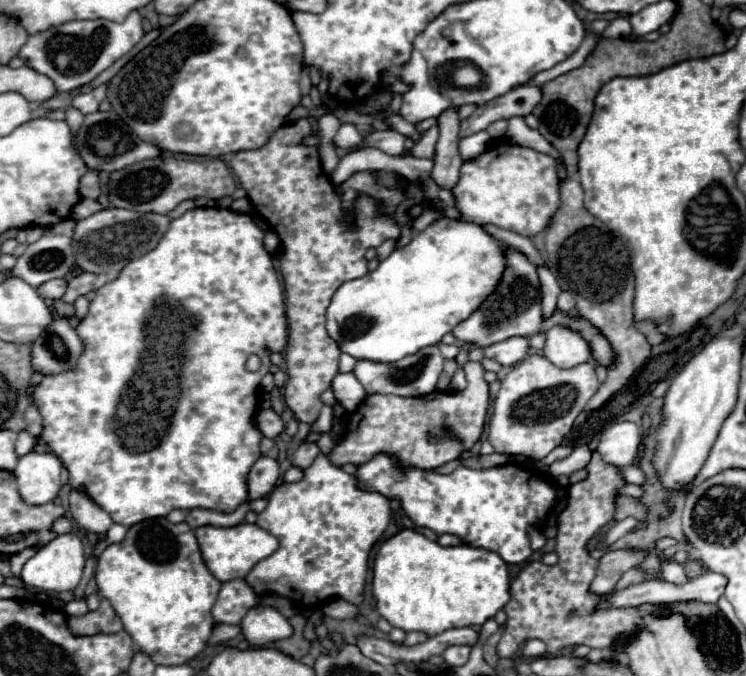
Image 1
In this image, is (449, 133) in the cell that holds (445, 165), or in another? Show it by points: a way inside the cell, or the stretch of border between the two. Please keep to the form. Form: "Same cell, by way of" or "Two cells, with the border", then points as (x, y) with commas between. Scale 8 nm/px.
Same cell, by way of (444, 149)

